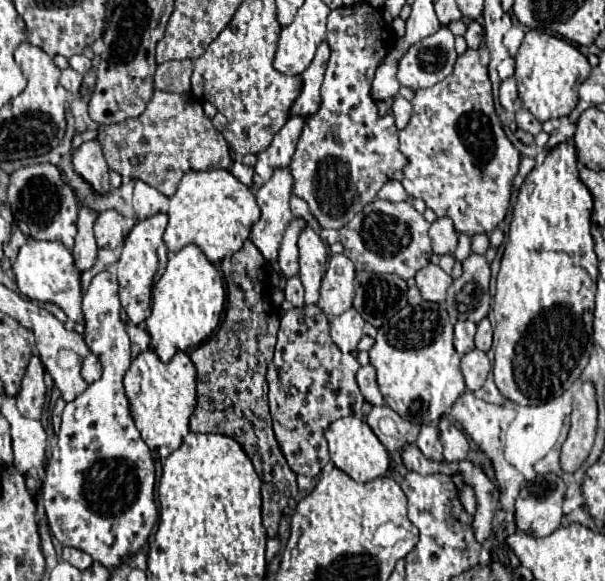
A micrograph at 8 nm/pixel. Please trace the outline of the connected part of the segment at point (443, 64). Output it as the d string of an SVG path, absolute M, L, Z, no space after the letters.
M441 27L435 35L411 45L399 61L397 79L413 91L433 87L443 81L455 65L455 35Z

